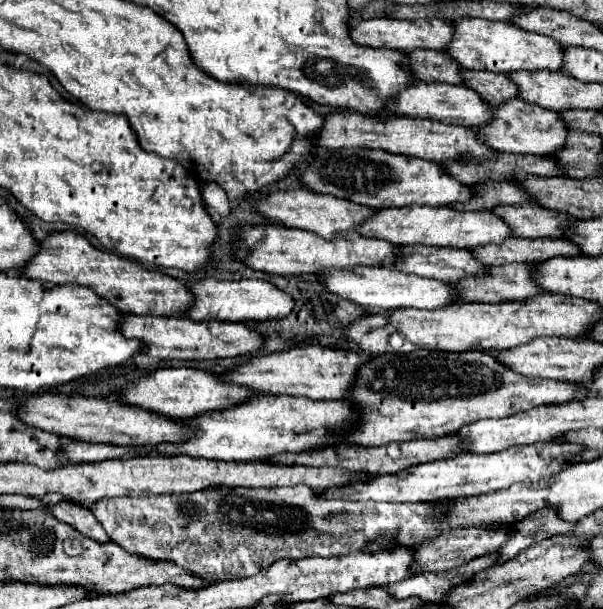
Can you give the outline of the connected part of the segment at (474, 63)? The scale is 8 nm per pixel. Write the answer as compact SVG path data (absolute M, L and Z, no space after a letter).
M459 19L457 21L457 39L449 47L449 55L461 63L463 69L487 69L493 73L511 73L511 71L561 71L565 49L547 35L525 31L513 23L485 21L485 19Z

